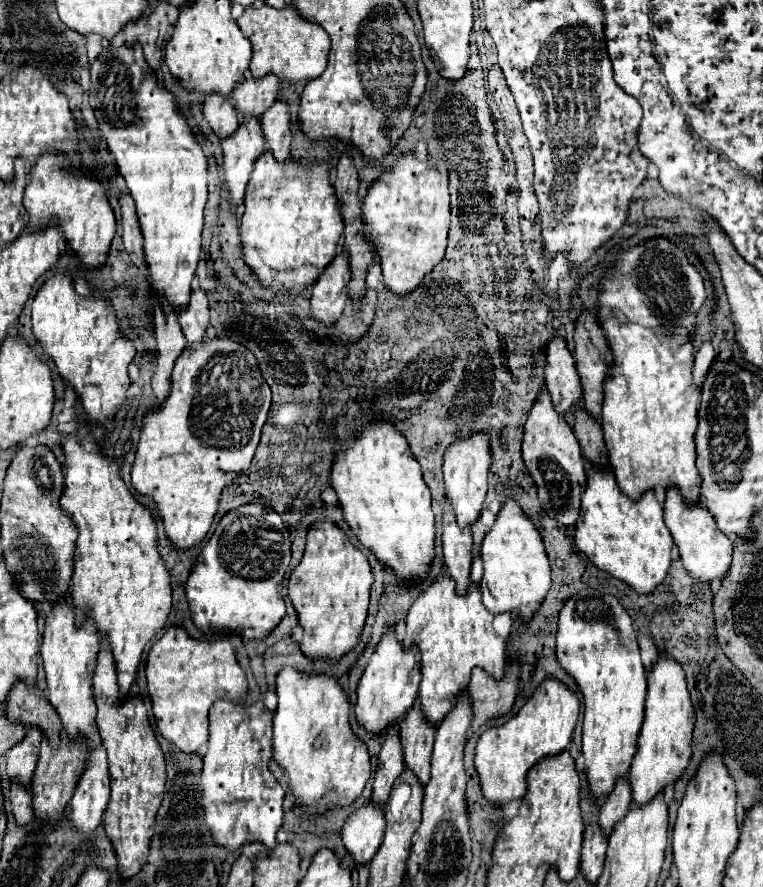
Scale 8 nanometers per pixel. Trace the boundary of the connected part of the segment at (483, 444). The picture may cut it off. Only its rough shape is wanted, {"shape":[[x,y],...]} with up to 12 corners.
{"shape":[[486,432],[444,452],[446,496],[460,526],[480,516],[492,452]]}

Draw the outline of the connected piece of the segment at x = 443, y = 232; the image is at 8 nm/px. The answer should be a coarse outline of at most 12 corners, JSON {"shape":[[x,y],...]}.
{"shape":[[400,154],[368,188],[366,236],[396,294],[446,250],[444,162]]}

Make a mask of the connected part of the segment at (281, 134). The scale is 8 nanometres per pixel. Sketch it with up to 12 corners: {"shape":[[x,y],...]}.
{"shape":[[276,100],[262,116],[266,148],[290,156],[290,110]]}

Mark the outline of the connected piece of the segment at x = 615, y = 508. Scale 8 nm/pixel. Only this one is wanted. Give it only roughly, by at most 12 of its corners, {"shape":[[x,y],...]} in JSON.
{"shape":[[610,468],[586,474],[576,546],[652,592],[672,536],[654,490],[628,498]]}

